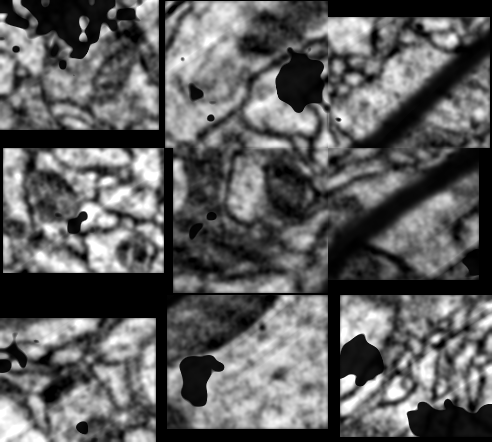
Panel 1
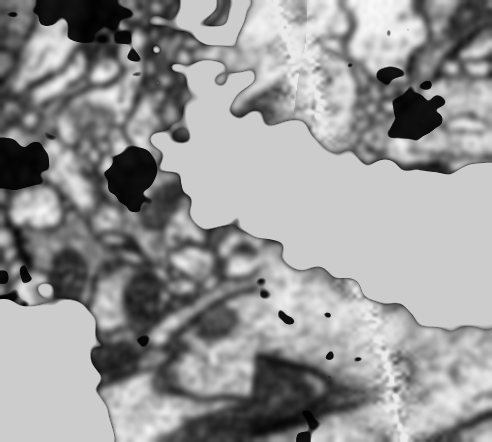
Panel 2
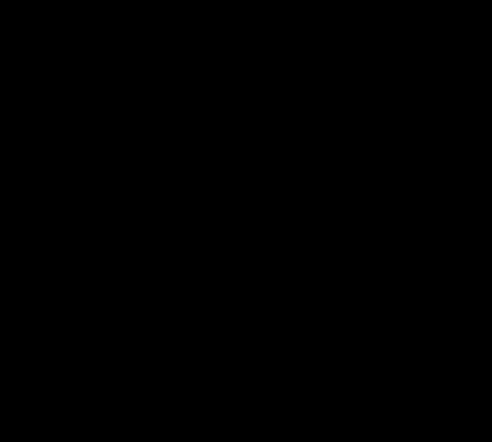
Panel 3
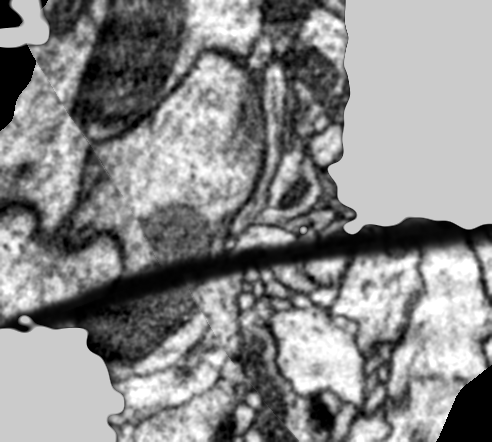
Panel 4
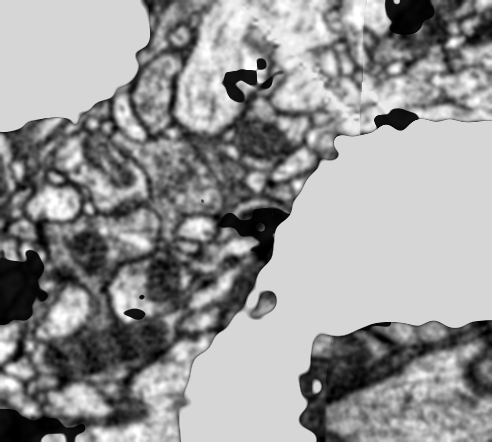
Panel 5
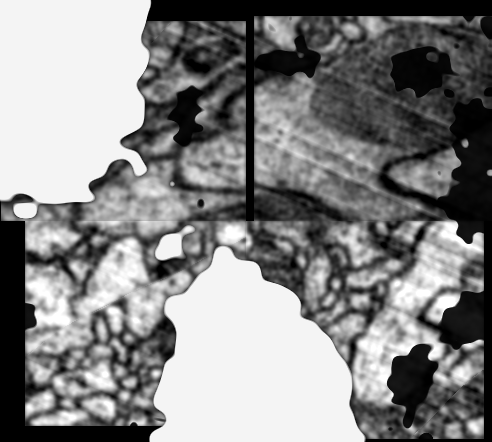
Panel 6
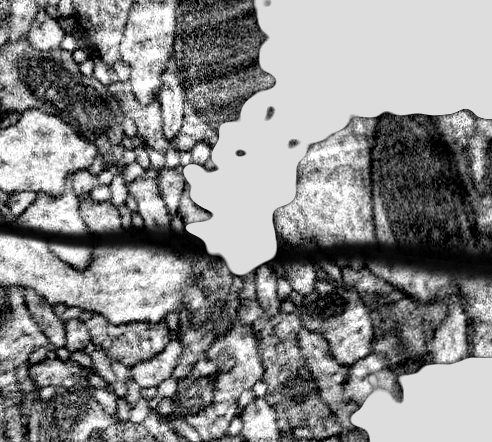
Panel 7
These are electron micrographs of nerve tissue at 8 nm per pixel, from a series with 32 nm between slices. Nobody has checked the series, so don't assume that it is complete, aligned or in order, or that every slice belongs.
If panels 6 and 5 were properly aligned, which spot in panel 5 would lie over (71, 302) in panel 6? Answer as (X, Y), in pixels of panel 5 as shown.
(329, 18)

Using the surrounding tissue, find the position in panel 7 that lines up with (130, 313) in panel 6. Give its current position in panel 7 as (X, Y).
(77, 168)

